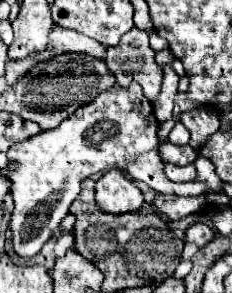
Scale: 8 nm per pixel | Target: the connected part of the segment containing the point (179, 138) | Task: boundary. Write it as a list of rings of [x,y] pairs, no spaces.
[[[176,122],[176,126],[174,126],[172,132],[168,134],[168,140],[170,140],[172,144],[178,144],[178,146],[188,144],[188,140],[190,140],[190,132],[186,132],[186,128],[182,126],[182,122]]]

